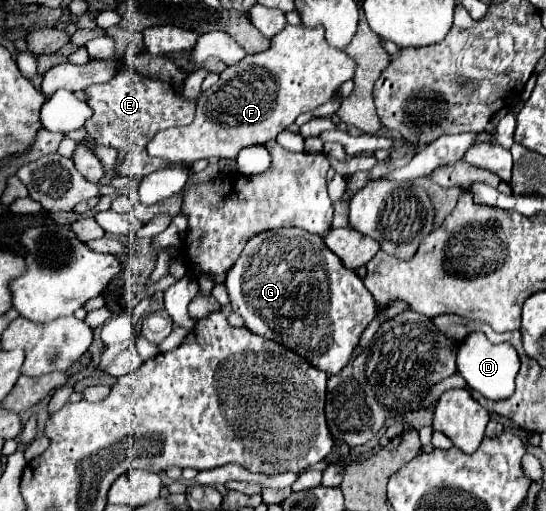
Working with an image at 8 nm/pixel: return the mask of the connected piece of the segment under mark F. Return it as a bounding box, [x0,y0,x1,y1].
[147,25,357,165]

